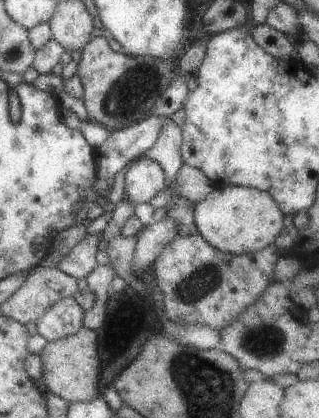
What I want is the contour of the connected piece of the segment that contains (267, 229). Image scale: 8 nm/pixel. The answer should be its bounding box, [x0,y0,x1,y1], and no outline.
[193,186,283,254]

